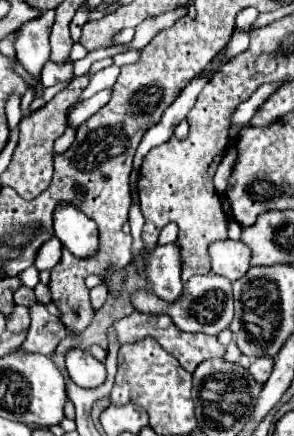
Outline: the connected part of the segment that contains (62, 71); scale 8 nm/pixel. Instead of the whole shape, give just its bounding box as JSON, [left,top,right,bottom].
[40,61,72,87]

